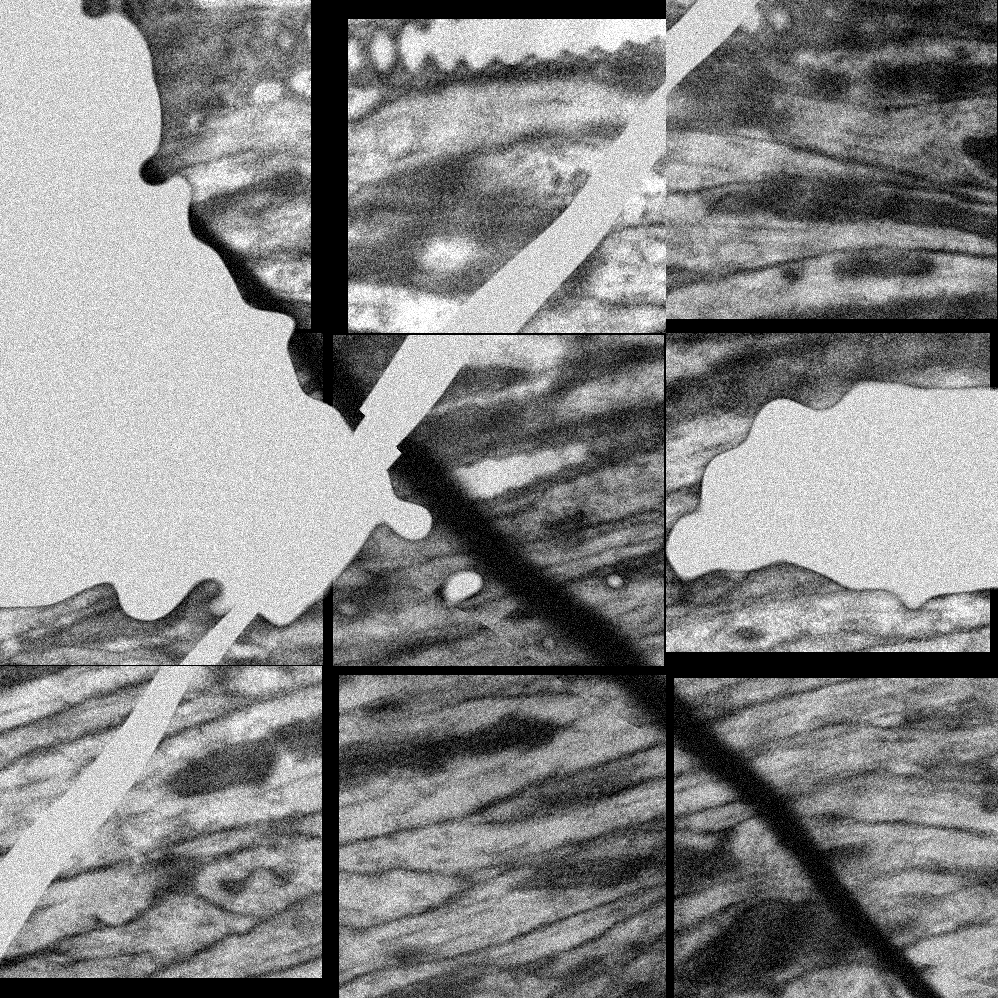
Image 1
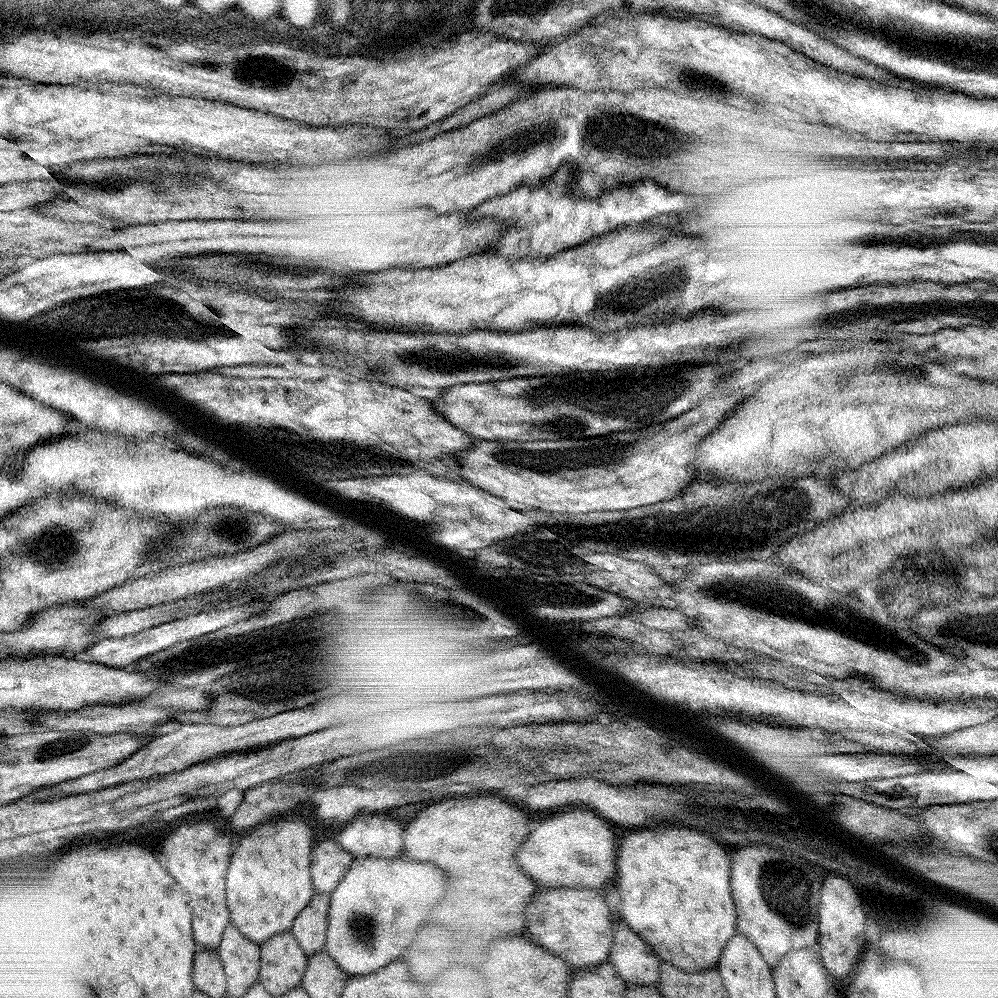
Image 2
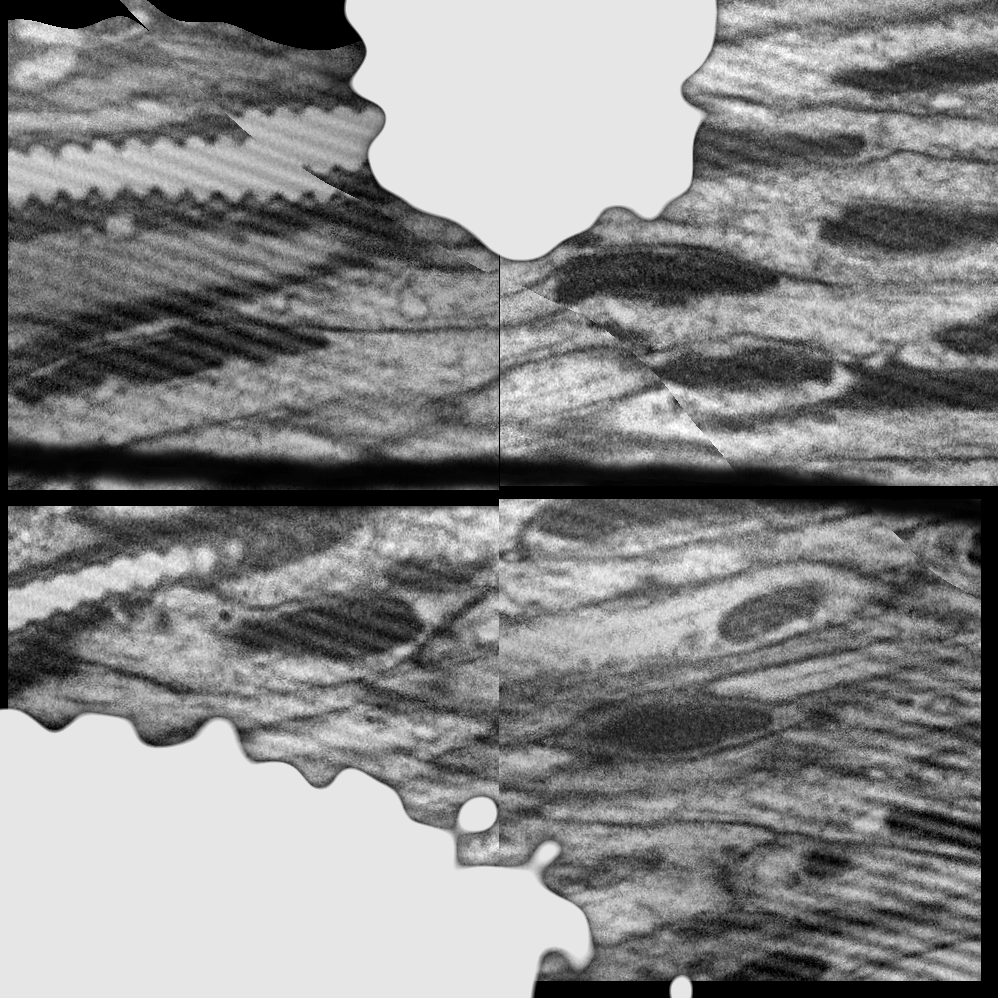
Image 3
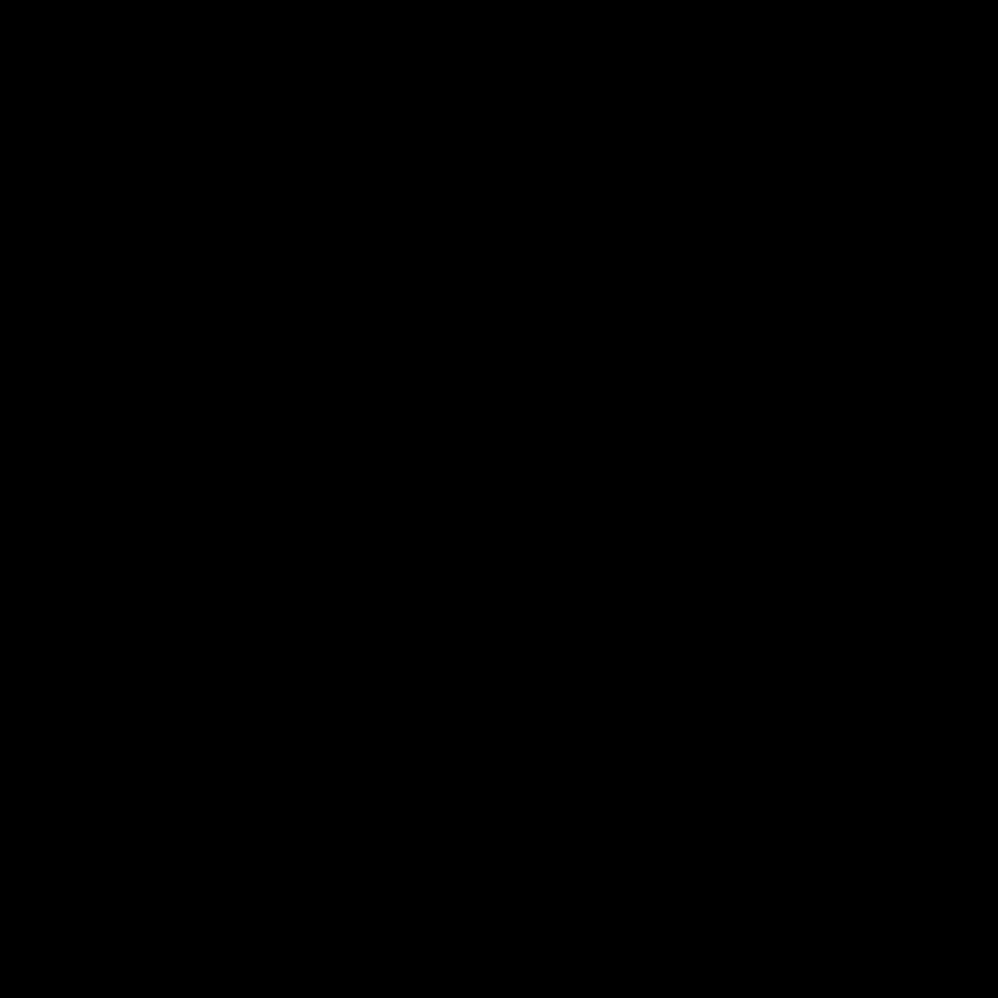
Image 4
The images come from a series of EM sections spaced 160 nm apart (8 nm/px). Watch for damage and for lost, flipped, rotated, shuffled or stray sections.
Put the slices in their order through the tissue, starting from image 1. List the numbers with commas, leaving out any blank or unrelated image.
1, 3, 2

